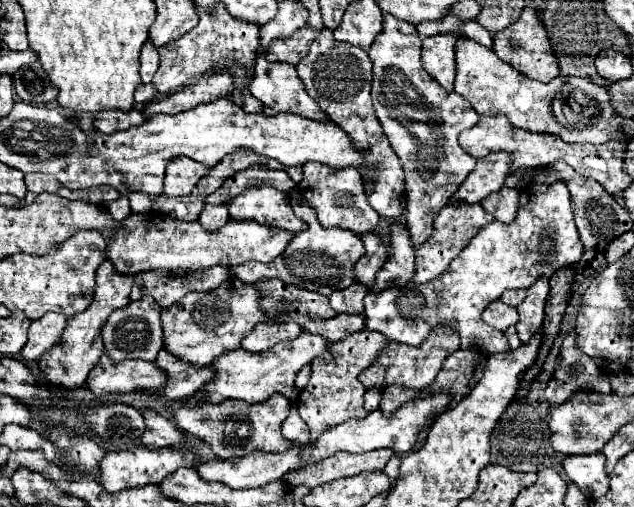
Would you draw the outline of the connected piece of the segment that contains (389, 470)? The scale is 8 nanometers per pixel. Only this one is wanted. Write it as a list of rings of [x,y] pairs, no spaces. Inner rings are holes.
[[[393,455],[391,459],[389,459],[389,463],[385,465],[385,469],[383,469],[383,473],[389,477],[389,481],[391,481],[391,487],[389,487],[389,491],[393,489],[393,485],[397,483],[397,475],[399,475],[399,463],[401,463],[401,457],[399,455]]]

